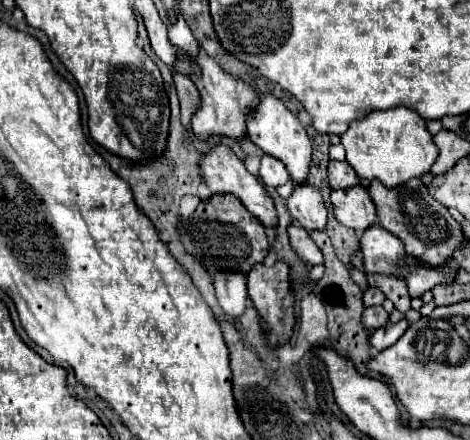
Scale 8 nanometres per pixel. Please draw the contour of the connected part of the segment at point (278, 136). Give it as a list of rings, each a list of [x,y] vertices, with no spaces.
[[[266,94],[260,104],[248,114],[248,136],[250,140],[260,146],[266,154],[282,160],[292,176],[294,184],[302,184],[308,178],[308,162],[310,162],[310,138],[306,134],[306,130],[302,128],[302,124],[298,122],[298,118],[282,104],[280,98]]]

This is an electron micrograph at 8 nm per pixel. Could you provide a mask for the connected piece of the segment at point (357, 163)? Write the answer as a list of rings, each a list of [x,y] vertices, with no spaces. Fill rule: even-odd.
[[[404,106],[378,110],[368,114],[368,118],[352,122],[342,134],[342,146],[346,150],[346,162],[360,178],[380,180],[384,186],[396,186],[408,178],[420,178],[430,172],[438,156],[438,148],[432,142],[432,134],[426,130],[424,118]]]

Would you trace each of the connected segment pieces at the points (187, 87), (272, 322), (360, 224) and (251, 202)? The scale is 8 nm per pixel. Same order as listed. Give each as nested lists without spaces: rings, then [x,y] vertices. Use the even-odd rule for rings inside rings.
[[[174,72],[174,88],[176,88],[176,94],[178,94],[178,100],[180,100],[180,120],[184,126],[190,124],[190,118],[198,106],[198,90],[196,86],[192,84],[192,80],[184,74],[178,74]]]
[[[278,260],[274,266],[264,266],[256,264],[248,272],[248,296],[254,302],[254,308],[258,314],[266,320],[270,332],[278,336],[278,342],[284,344],[292,336],[292,326],[294,326],[294,280],[292,280],[292,270],[288,262]]]
[[[358,184],[346,190],[332,190],[330,200],[340,224],[358,232],[376,224],[376,206],[364,186]]]
[[[216,144],[206,154],[202,154],[200,176],[214,194],[218,194],[218,192],[234,194],[248,208],[248,212],[252,212],[264,226],[276,226],[276,210],[274,210],[272,198],[268,196],[264,186],[246,170],[244,162],[226,144]]]

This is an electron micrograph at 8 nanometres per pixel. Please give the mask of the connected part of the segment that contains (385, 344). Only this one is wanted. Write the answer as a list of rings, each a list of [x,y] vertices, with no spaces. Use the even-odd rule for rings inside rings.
[[[400,320],[398,324],[386,324],[386,326],[378,328],[378,330],[374,330],[372,332],[372,346],[376,350],[390,348],[406,332],[406,328],[408,328],[408,322]]]

